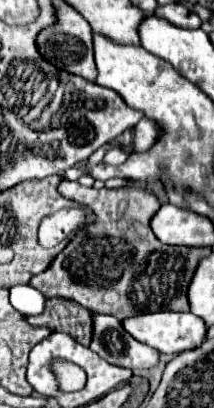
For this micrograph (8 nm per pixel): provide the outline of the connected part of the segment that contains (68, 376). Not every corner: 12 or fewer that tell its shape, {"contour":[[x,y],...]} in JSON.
{"contour":[[56,363],[64,392],[85,386],[86,373],[72,363]]}

